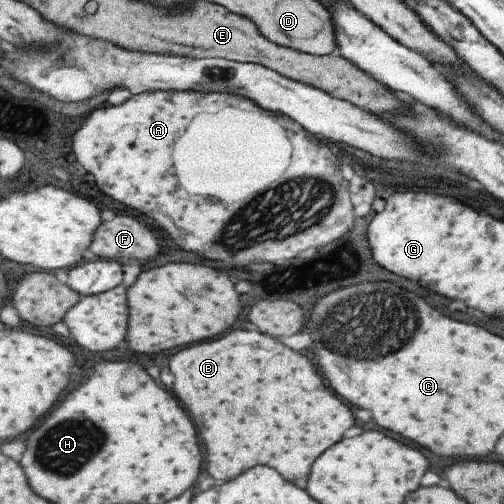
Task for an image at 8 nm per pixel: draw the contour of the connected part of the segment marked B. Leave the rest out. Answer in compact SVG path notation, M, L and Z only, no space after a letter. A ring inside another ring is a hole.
M233 330L229 336L183 348L169 362L175 376L173 392L193 420L197 420L197 430L207 452L207 470L219 480L235 478L257 464L277 468L287 480L305 478L311 462L353 424L347 404L327 390L309 360L269 334Z

